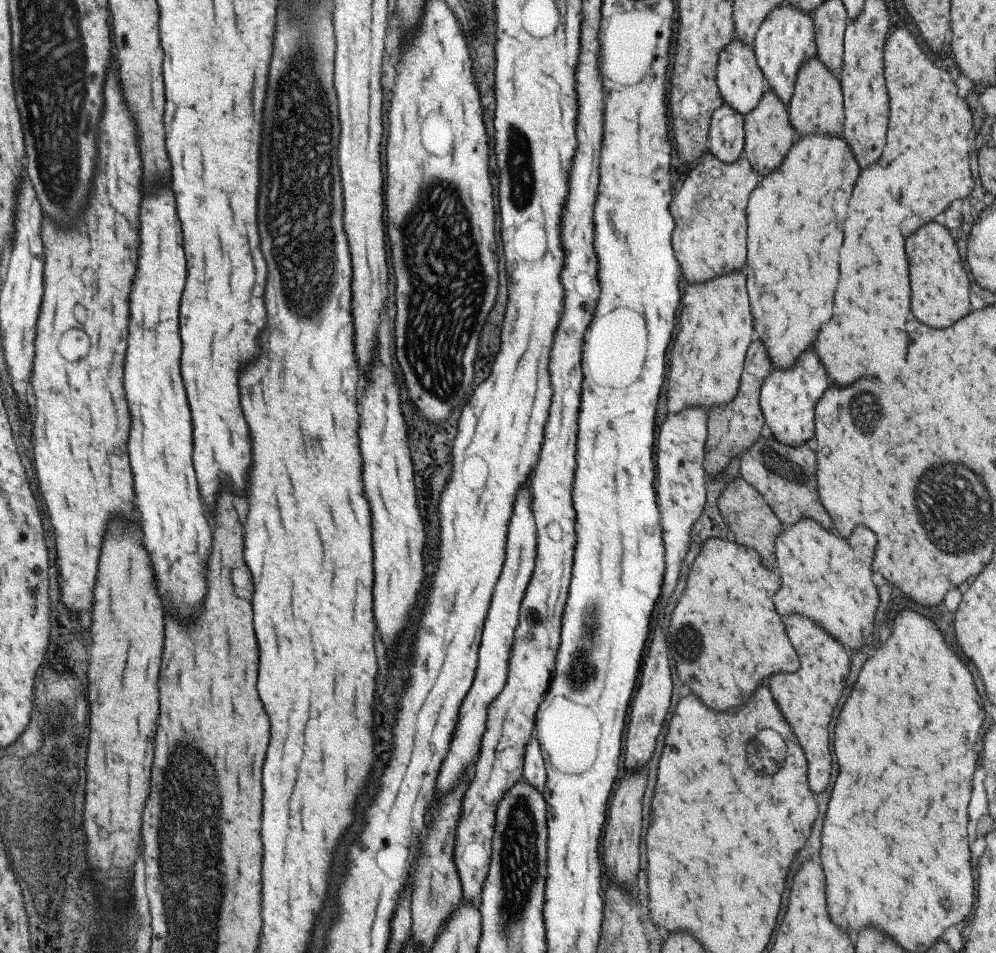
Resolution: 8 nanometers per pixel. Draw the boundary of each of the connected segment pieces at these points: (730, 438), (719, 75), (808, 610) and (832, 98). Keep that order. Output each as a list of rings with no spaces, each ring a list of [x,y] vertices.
[[[753,342],[747,348],[745,364],[742,364],[737,394],[732,401],[723,406],[717,405],[707,411],[706,441],[704,442],[704,459],[702,467],[711,480],[722,473],[731,459],[748,451],[748,448],[757,440],[764,420],[758,403],[758,394],[765,377],[773,370],[772,364],[766,355],[761,342]]]
[[[733,40],[723,50],[719,51],[716,64],[715,84],[720,92],[723,104],[730,106],[741,116],[751,112],[767,90],[767,83],[755,62],[751,46],[741,41]]]
[[[801,520],[796,524],[791,530],[783,528],[774,542],[775,564],[781,578],[781,588],[773,598],[775,612],[779,616],[809,616],[845,648],[863,648],[873,630],[873,616],[879,604],[869,570],[875,550],[873,532],[857,526],[853,530],[851,550],[851,538],[835,538],[827,530],[819,530],[813,522]]]
[[[817,58],[805,61],[799,67],[794,80],[794,89],[786,111],[790,125],[800,137],[805,134],[813,134],[813,132],[841,137],[844,127],[844,106],[838,77],[831,74]]]

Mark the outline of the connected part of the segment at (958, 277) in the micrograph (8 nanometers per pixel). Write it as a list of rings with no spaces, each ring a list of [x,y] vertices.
[[[935,222],[921,226],[915,234],[905,238],[905,254],[909,262],[913,316],[931,328],[949,328],[949,324],[963,318],[969,312],[969,280],[947,228]]]

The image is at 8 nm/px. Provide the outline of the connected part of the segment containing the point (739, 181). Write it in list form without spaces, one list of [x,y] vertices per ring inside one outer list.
[[[705,153],[679,190],[675,192],[669,212],[675,228],[671,236],[673,254],[679,260],[683,278],[689,284],[707,282],[721,274],[741,270],[745,264],[745,202],[749,192],[759,184],[759,176],[741,155],[735,164],[725,164]]]

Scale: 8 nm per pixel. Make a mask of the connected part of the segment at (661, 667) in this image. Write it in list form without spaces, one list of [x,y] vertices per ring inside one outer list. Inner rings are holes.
[[[655,630],[653,638],[649,642],[649,648],[647,648],[643,670],[639,674],[639,688],[629,706],[629,726],[625,730],[625,754],[623,754],[625,772],[633,772],[649,762],[651,752],[655,750],[655,744],[657,744],[661,724],[663,724],[667,708],[669,708],[671,690],[673,690],[671,686],[673,684],[671,684],[671,672],[669,672],[669,658],[665,652],[663,636],[659,630]]]

